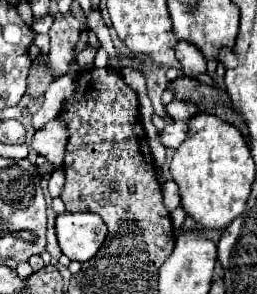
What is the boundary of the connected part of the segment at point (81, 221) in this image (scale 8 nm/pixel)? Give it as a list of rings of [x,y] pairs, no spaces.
[[[61,213],[55,221],[57,241],[69,259],[89,261],[105,241],[107,227],[95,213]]]

